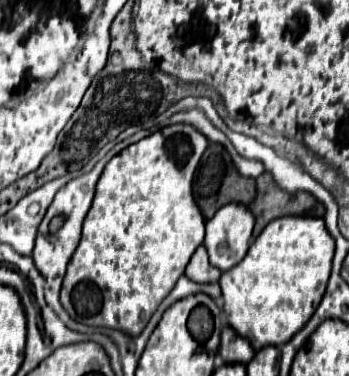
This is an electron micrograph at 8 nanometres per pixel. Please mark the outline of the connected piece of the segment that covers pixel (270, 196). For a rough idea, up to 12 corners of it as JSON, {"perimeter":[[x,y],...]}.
{"perimeter":[[270,172],[256,178],[254,236],[278,216],[324,216],[310,192],[282,190]]}

